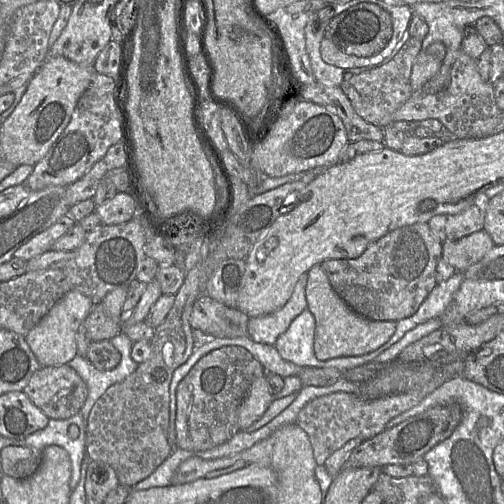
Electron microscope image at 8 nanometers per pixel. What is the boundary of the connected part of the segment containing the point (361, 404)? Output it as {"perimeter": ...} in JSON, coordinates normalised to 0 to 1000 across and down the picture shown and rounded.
{"perimeter":[[[841,762],[808,780],[730,796],[718,782],[667,778],[611,798],[593,817],[587,841],[611,863],[629,923],[645,923],[649,909],[692,873],[736,871],[766,851],[768,839],[796,819],[827,806],[863,774],[863,762]]]}

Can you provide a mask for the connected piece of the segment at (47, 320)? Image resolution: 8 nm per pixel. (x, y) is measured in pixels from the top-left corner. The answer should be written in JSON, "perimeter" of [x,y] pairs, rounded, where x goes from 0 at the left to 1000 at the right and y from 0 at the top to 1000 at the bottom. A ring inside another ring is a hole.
{"perimeter":[[[137,577],[62,653],[52,677],[81,728],[133,722],[151,706],[157,647],[177,627],[187,607],[175,587],[155,577]]]}

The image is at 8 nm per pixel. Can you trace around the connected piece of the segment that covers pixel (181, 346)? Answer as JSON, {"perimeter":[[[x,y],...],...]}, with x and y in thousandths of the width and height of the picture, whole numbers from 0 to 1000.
{"perimeter":[[[401,528],[369,542],[363,565],[325,639],[308,653],[300,708],[266,740],[216,768],[185,806],[173,841],[171,897],[183,915],[218,923],[240,962],[266,966],[296,946],[343,897],[331,871],[337,825],[337,760],[345,736],[385,694],[375,635],[383,603],[399,587]]]}

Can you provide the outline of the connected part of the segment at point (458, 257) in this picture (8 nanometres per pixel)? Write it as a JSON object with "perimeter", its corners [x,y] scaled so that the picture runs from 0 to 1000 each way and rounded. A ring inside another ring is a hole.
{"perimeter":[[[954,456],[909,476],[879,480],[877,512],[897,526],[905,540],[921,542],[956,516],[980,488],[972,466]]]}

